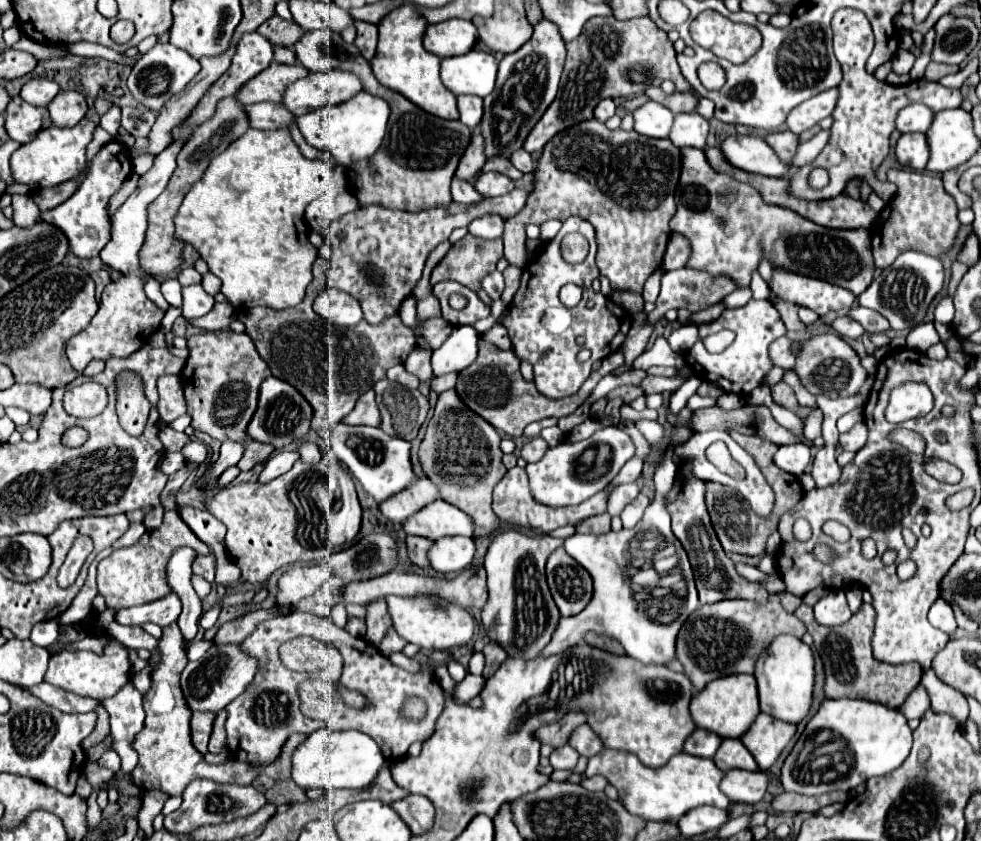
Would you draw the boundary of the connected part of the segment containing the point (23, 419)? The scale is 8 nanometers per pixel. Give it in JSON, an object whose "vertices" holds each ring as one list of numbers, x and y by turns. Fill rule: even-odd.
{"vertices":[[6,408,6,416,12,418,12,422,16,426,26,426,30,422,30,414,26,410,20,410,20,408]]}

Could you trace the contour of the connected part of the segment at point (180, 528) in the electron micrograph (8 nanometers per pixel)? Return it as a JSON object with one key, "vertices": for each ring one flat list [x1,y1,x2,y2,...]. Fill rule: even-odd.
{"vertices":[[176,510,164,512,164,522,158,530,146,532,136,546,116,550,98,564,98,590,106,598,106,604,110,608,130,608,160,600,166,594,170,594,172,588,168,586,166,580,166,566,168,566,168,558,180,546,188,546,200,554,212,552,210,546,204,544,200,538,196,538,196,534,180,520]]}

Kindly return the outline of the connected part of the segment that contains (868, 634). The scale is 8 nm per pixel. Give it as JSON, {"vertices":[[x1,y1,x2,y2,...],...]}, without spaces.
{"vertices":[[800,604,794,612,814,638,814,646,824,660,826,668,826,698,862,698,880,702,888,708,900,708,910,692,920,684,922,666,918,662,888,664,872,656,872,636,876,610,872,604,862,604,860,610,842,626,818,626,810,606]]}

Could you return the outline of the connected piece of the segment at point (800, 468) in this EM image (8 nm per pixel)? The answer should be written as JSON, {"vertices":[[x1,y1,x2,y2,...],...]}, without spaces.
{"vertices":[[804,444,780,446,774,454,774,464,778,464,778,468,782,468,784,472,802,476,810,464,810,448,806,448]]}

